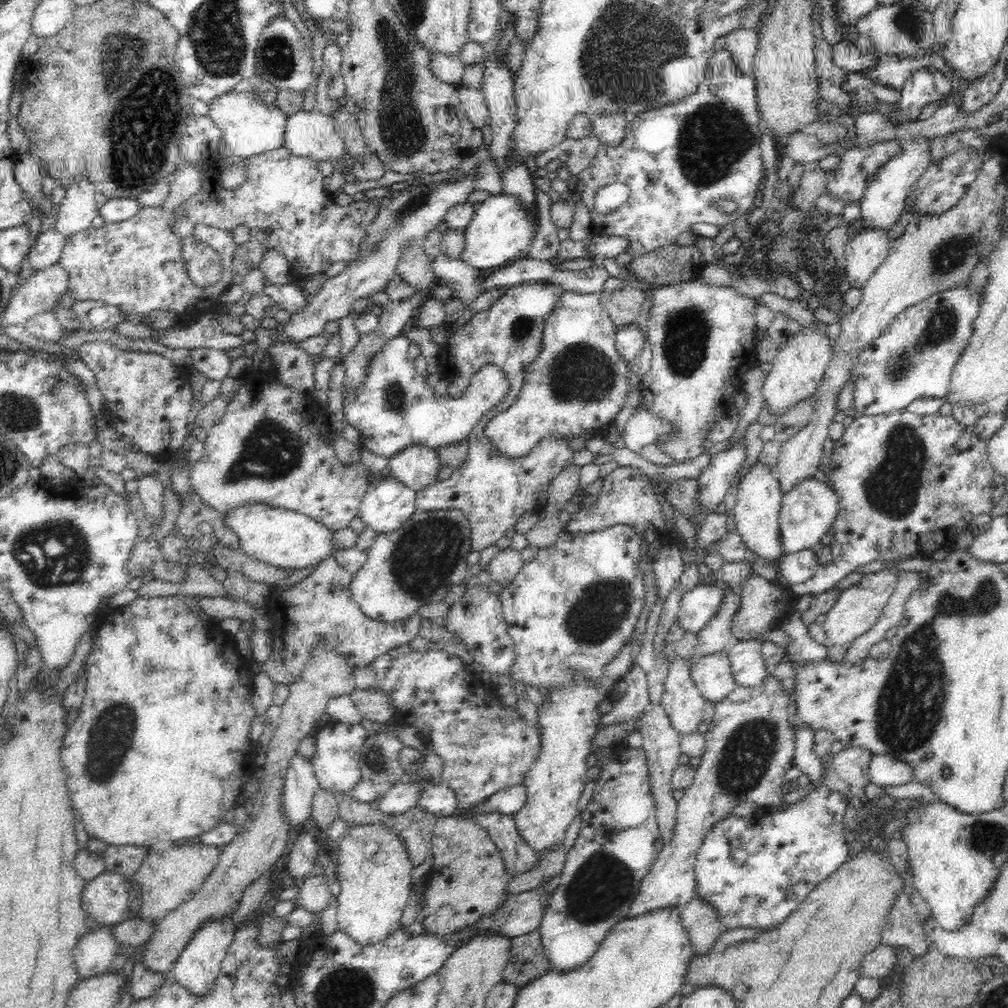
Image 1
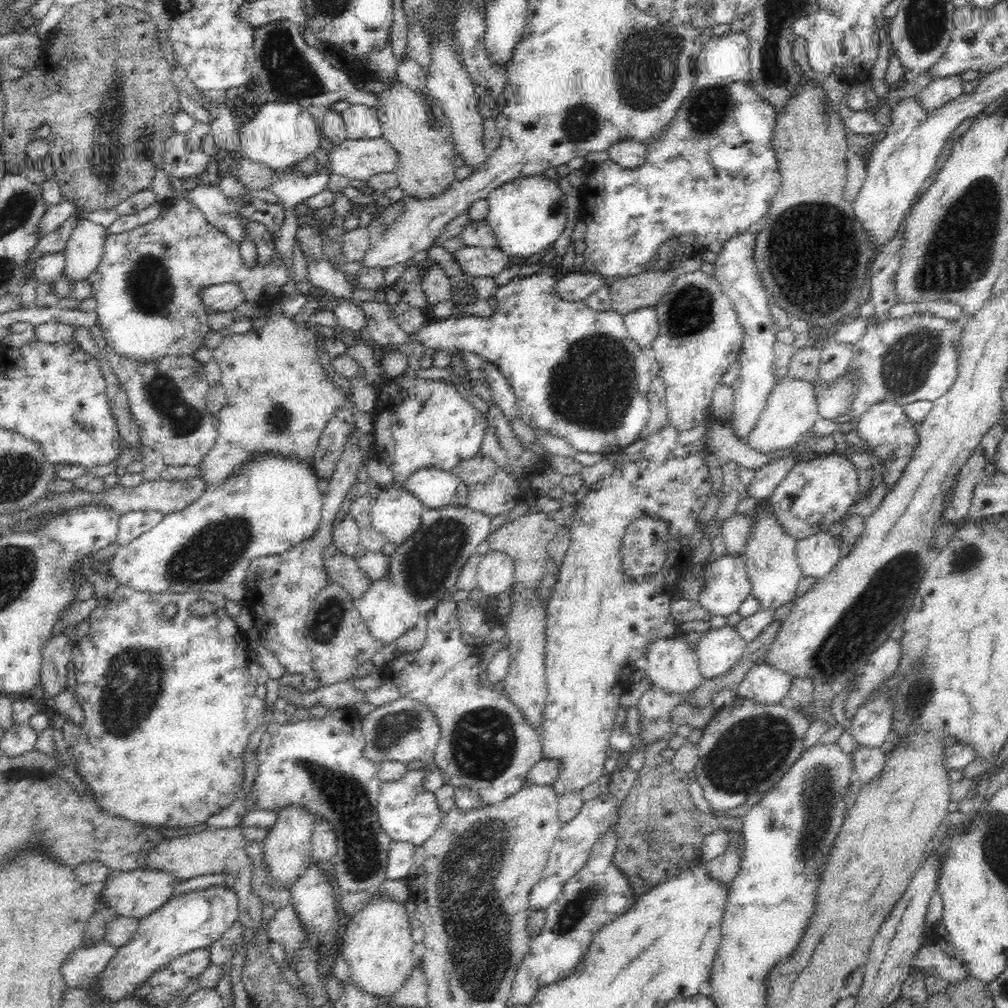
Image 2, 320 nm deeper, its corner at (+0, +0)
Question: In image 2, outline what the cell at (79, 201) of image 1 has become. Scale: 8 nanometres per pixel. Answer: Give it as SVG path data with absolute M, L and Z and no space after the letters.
M81 217L67 240L65 268L61 276L66 277L71 284L74 284L74 282L87 280L90 274L96 272L103 258L106 236L106 229L103 226Z

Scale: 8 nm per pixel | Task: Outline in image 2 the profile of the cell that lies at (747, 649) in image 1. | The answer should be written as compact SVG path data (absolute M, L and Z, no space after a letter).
M764 664L752 666L737 686L737 694L760 704L786 702L792 685L792 676Z

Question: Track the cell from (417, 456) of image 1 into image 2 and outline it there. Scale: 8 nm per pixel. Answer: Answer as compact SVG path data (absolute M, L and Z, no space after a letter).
M420 468L410 474L403 488L410 491L425 508L442 508L455 504L459 478L452 471Z

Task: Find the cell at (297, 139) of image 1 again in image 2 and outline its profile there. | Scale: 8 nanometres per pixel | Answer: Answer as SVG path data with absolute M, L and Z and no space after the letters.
M382 137L372 140L346 140L339 146L334 146L328 156L328 170L331 174L348 177L349 180L367 181L371 176L378 174L396 173L400 163L397 151Z

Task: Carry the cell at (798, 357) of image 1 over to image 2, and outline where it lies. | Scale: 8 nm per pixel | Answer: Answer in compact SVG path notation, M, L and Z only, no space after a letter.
M787 376L780 382L775 382L760 419L744 441L750 448L764 453L793 448L794 445L798 445L800 436L811 430L819 419L813 382Z

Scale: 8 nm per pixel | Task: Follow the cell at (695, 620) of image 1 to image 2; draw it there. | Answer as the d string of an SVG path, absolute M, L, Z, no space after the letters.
M726 553L699 570L703 587L699 604L710 614L729 617L750 594L748 567L743 554Z

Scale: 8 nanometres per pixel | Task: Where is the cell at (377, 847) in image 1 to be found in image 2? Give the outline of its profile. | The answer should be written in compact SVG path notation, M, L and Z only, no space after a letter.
M382 895L368 902L346 920L345 934L342 936L344 948L341 953L346 957L351 970L350 979L363 992L381 995L388 1000L412 974L412 949L415 943L408 923L410 909L410 904Z

